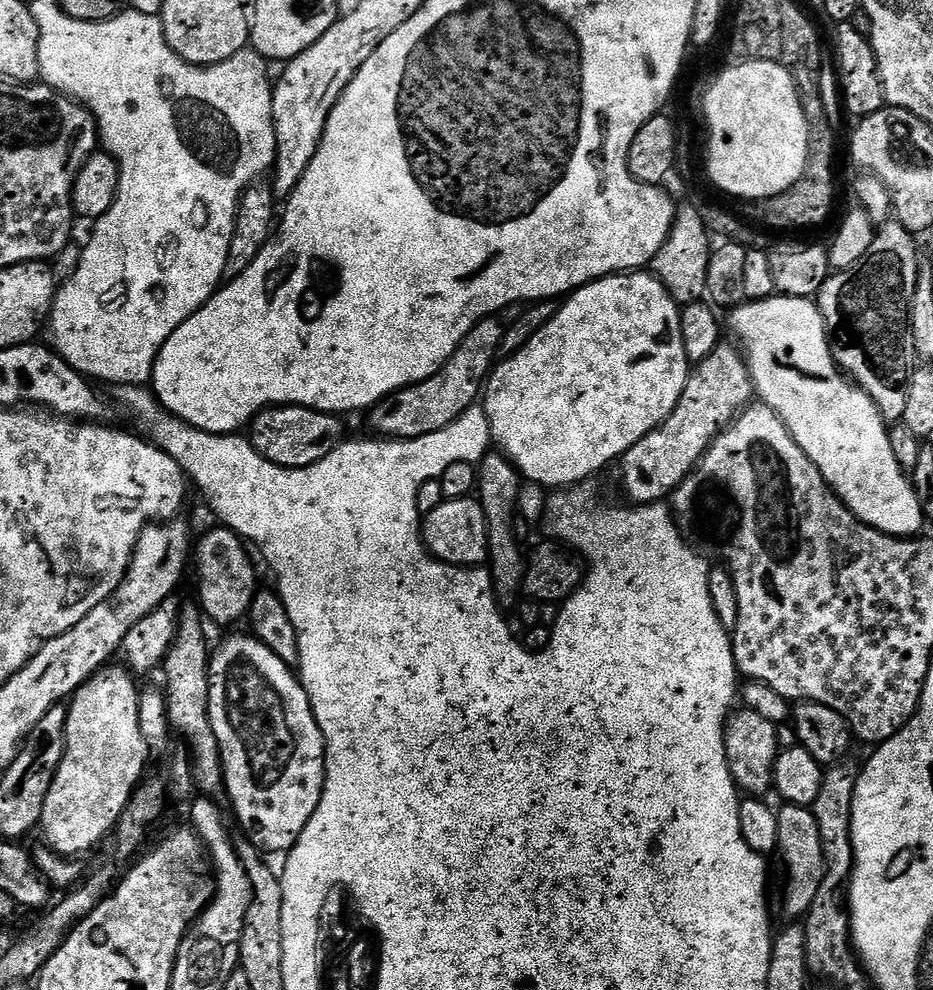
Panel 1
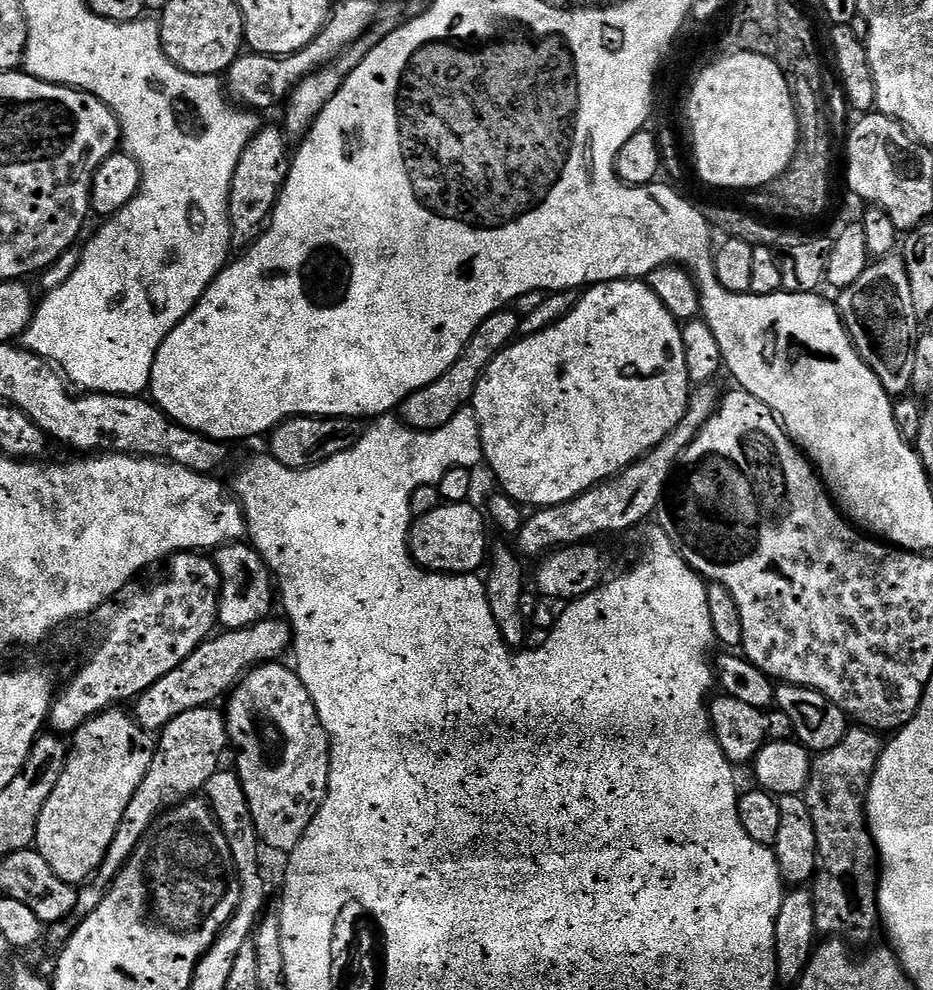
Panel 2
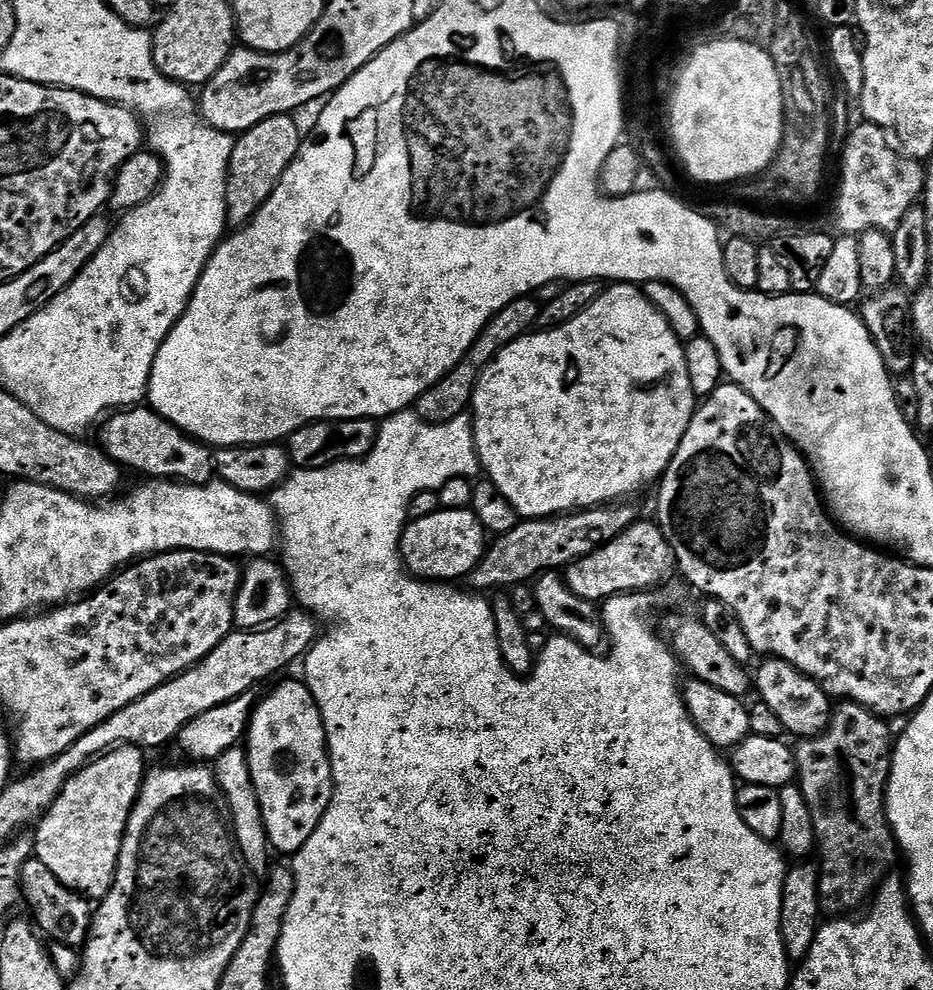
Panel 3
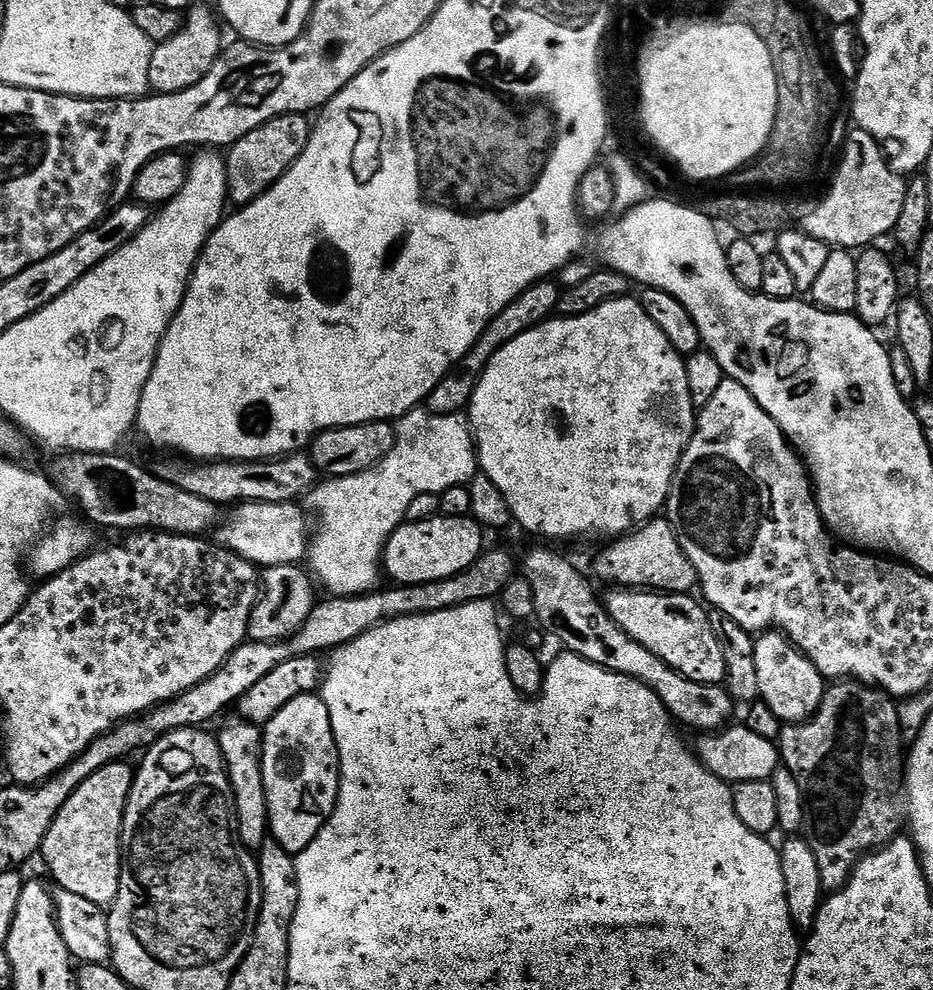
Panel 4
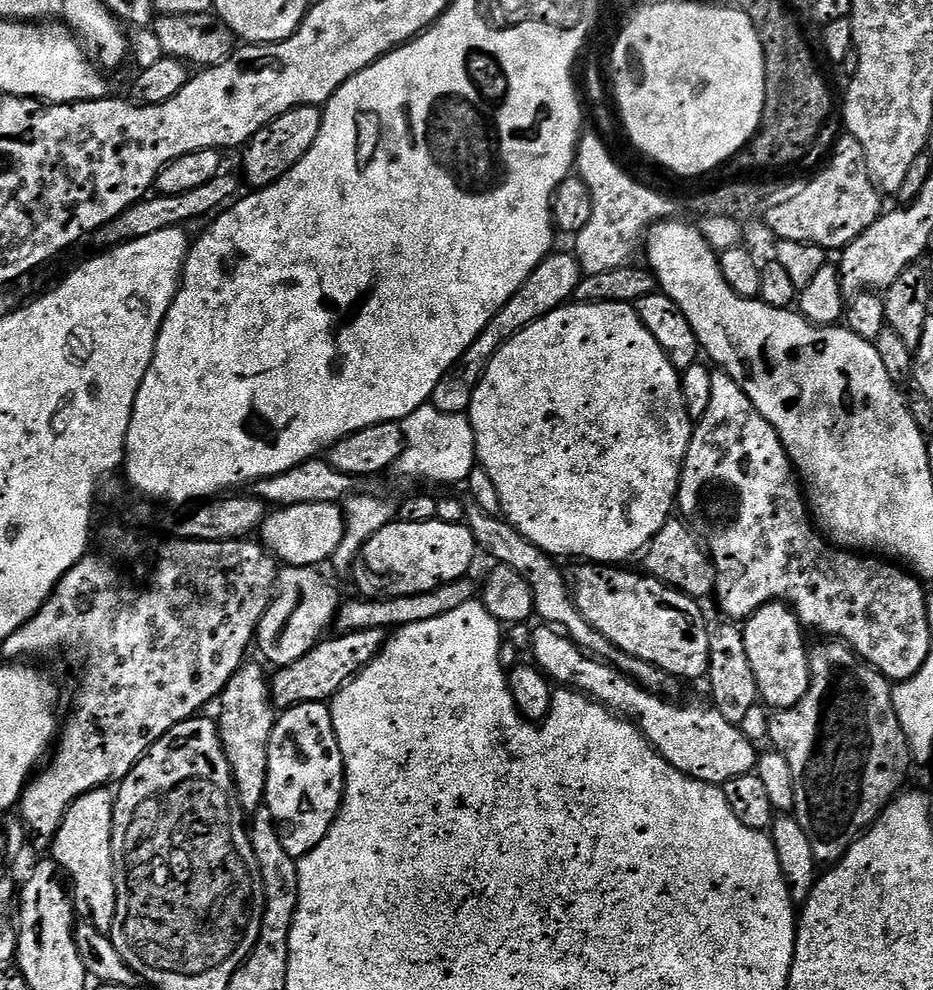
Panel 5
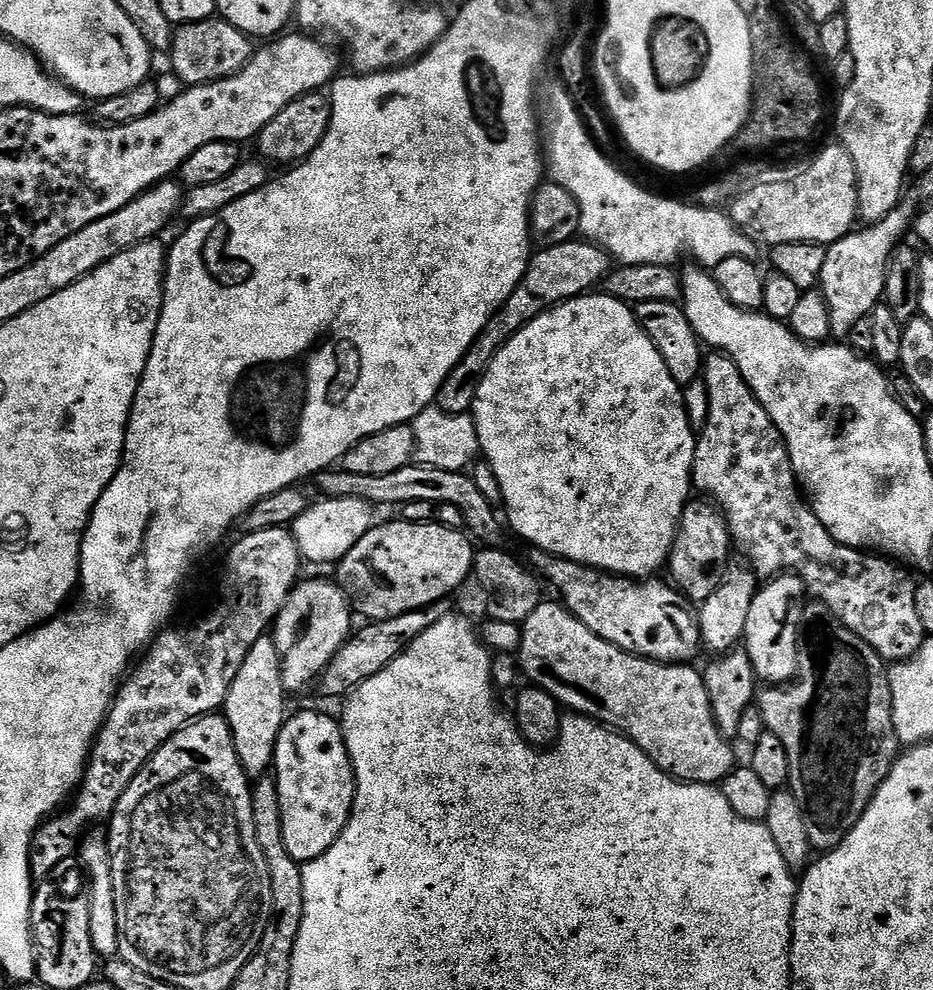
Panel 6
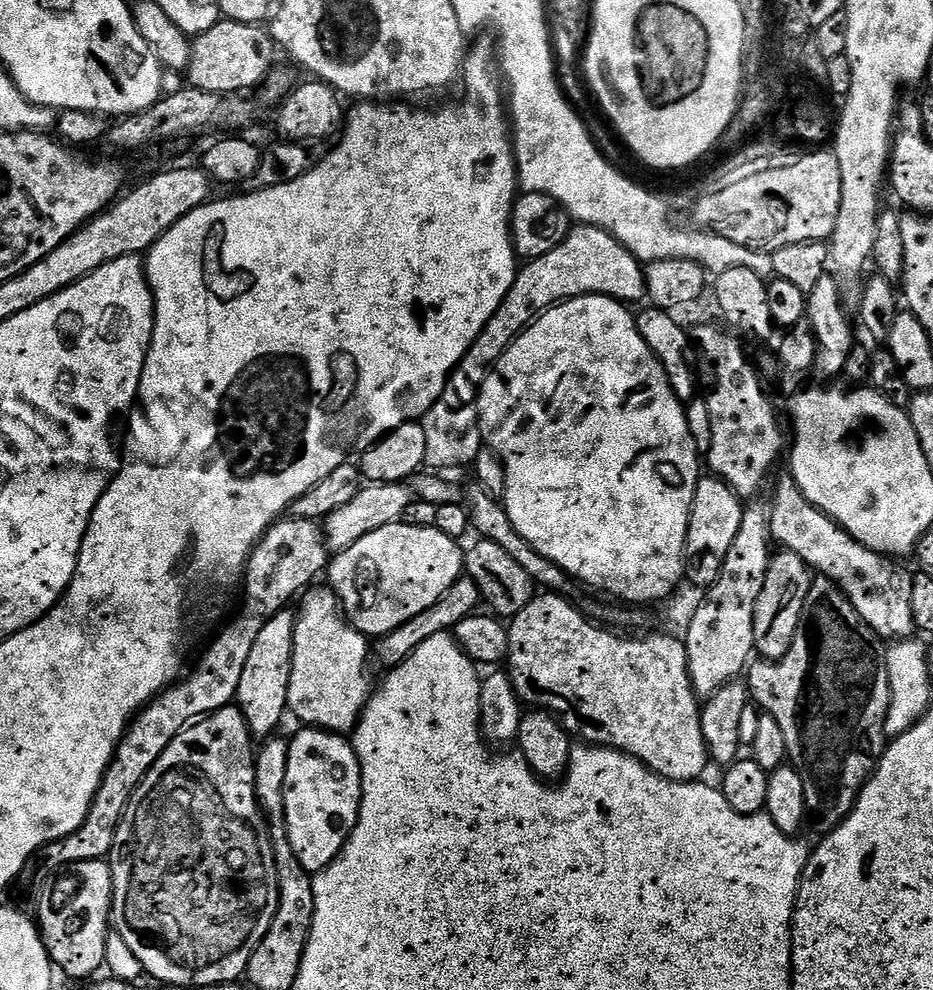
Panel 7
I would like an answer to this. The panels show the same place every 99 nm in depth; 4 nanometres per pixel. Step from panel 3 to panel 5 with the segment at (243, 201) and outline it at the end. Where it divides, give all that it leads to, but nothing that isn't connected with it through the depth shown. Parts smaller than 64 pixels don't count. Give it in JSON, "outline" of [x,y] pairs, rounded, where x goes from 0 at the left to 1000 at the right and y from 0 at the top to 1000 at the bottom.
{"outline":[[[325,105],[322,109],[312,109],[307,115],[294,119],[277,135],[272,135],[265,145],[260,146],[263,183],[270,185],[271,191],[284,190],[298,180],[302,180],[323,160],[337,147],[337,139],[341,139],[341,131],[345,131],[346,112],[333,105]]]}

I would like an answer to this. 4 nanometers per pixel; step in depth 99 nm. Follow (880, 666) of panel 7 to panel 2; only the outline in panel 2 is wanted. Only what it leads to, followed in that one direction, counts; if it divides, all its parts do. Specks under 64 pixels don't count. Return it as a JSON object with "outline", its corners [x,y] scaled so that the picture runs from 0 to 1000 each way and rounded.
{"outline":[[[925,733],[914,734],[905,742],[902,749],[898,749],[898,754],[878,761],[871,767],[870,785],[866,787],[866,795],[861,801],[862,809],[866,811],[868,818],[868,826],[872,826],[872,842],[877,846],[875,884],[868,897],[875,940],[880,946],[899,947],[913,956],[932,953],[943,933],[941,902],[944,878],[941,876],[939,853],[930,837],[928,805],[949,755],[949,748],[938,738]]]}

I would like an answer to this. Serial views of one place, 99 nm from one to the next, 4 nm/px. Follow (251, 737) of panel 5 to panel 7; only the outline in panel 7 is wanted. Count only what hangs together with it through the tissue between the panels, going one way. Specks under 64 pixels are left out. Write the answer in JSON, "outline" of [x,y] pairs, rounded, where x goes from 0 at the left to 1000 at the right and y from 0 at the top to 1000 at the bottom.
{"outline":[[[305,616],[294,620],[281,632],[277,648],[268,656],[268,665],[264,665],[264,677],[259,677],[259,689],[255,689],[252,710],[264,725],[266,736],[271,744],[287,745],[309,719],[309,694],[313,680],[313,662],[315,661],[315,636],[318,619]]]}

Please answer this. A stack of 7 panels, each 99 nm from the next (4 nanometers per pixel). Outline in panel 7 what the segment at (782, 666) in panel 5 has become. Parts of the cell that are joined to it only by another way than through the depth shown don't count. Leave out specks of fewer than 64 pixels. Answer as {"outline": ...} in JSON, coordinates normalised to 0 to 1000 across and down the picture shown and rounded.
{"outline":[[[836,556],[829,561],[821,580],[821,592],[817,592],[812,612],[808,612],[808,653],[818,666],[834,668],[847,657],[871,585],[866,570],[855,560]]]}

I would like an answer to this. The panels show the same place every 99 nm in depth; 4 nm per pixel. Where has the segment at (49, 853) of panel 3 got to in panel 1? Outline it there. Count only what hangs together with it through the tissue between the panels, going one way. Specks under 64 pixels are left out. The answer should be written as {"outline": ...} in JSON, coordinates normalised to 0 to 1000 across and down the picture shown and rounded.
{"outline":[[[113,673],[96,684],[88,694],[81,698],[80,703],[76,704],[75,710],[72,712],[73,728],[71,729],[71,741],[69,742],[69,765],[62,774],[62,778],[58,782],[58,790],[54,794],[54,802],[49,802],[49,814],[45,814],[45,826],[43,827],[42,835],[47,836],[47,844],[50,856],[55,857],[64,865],[74,867],[86,867],[89,861],[94,861],[98,857],[103,857],[111,847],[121,843],[122,837],[129,830],[129,824],[135,818],[135,814],[141,809],[141,801],[150,795],[155,787],[154,775],[159,772],[159,764],[161,765],[161,757],[159,751],[154,748],[152,741],[152,733],[150,732],[150,700],[151,696],[146,695],[143,680],[136,674],[128,673],[129,675],[120,675],[121,673]]]}

